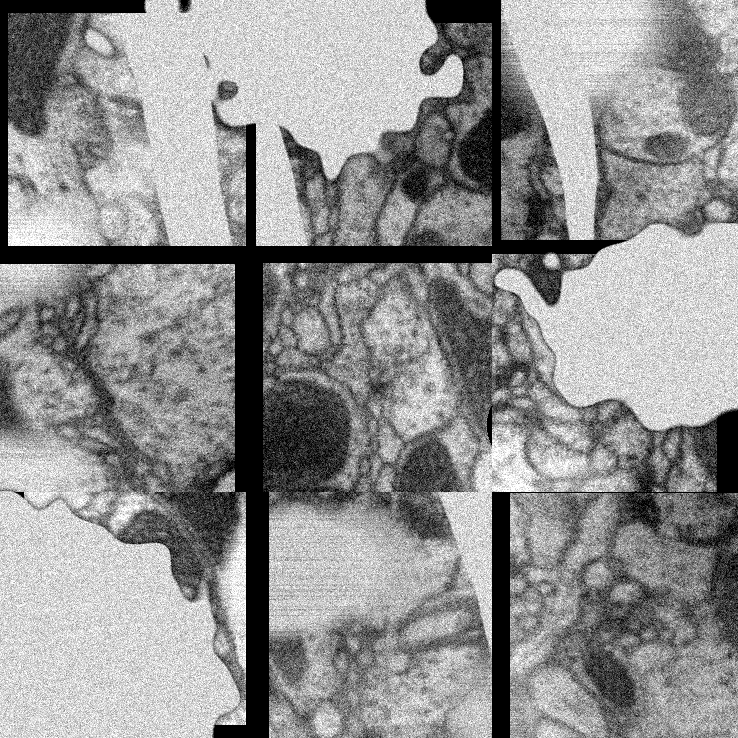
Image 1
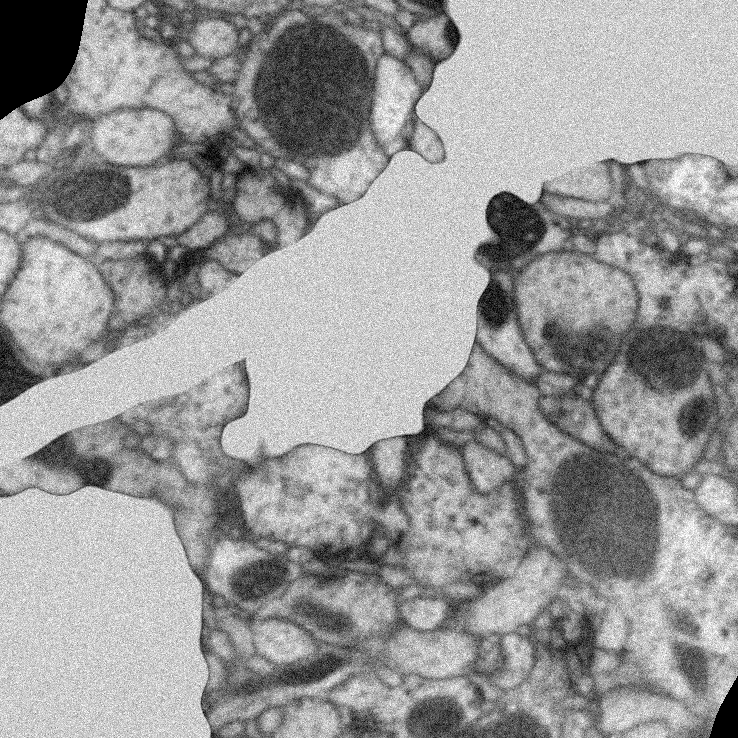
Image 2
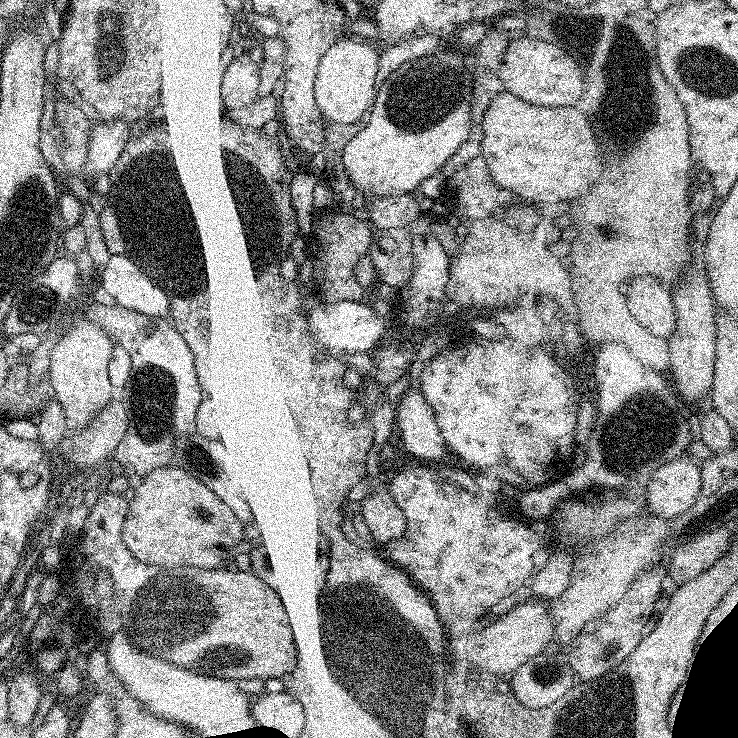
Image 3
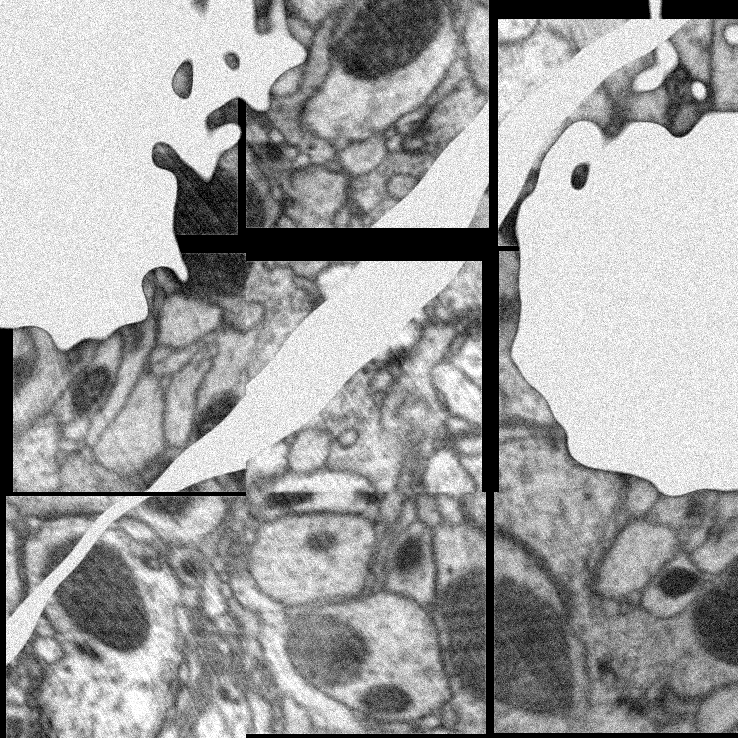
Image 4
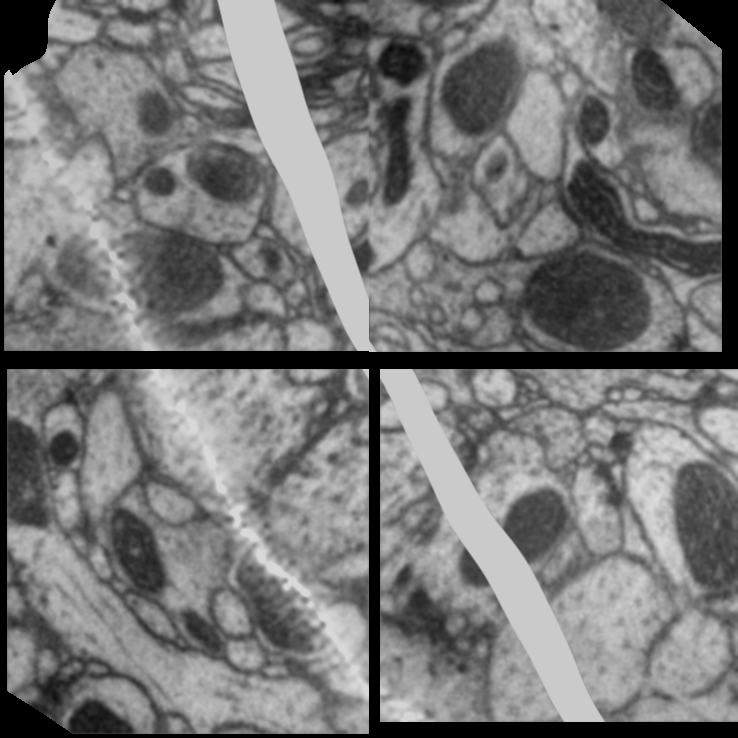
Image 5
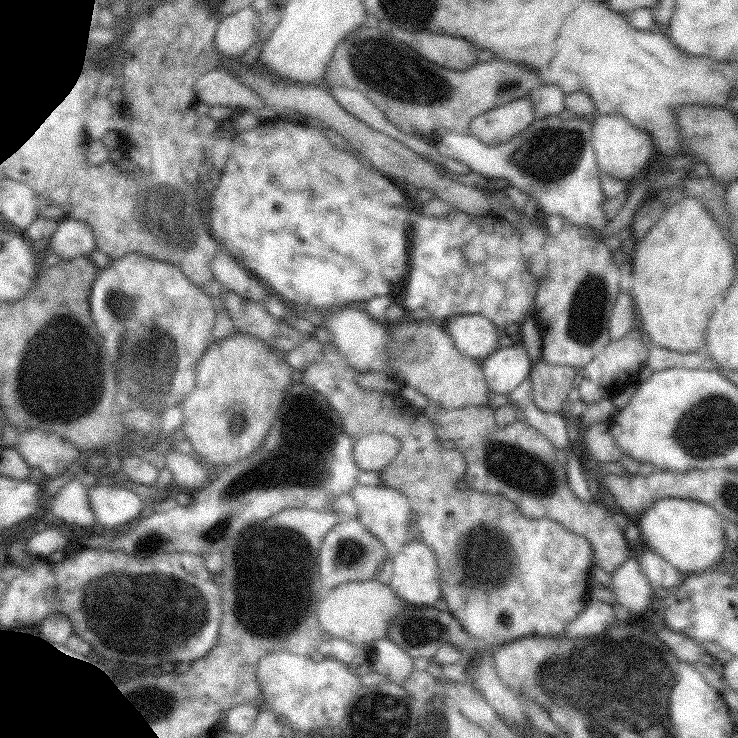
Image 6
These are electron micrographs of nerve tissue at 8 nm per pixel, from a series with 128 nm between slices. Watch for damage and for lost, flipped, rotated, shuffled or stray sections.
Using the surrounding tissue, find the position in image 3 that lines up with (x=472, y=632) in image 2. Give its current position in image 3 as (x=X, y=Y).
(x=533, y=632)

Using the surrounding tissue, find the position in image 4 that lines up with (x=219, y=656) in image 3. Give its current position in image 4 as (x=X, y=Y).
(x=370, y=699)

